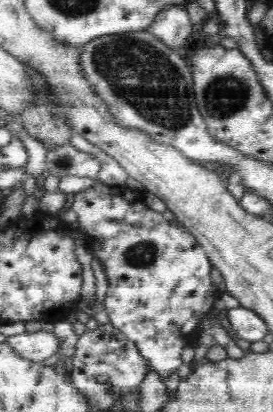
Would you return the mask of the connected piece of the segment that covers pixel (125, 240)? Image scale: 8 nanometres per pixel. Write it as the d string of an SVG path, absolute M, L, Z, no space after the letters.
M96 184L82 192L74 194L74 202L71 208L78 214L77 220L79 221L80 232L84 234L86 242L92 252L100 260L104 271L106 272L107 278L109 280L108 292L105 299L105 309L106 313L110 318L110 323L118 328L129 340L137 344L140 354L142 357L148 361L148 370L156 371L162 381L168 378L170 374L178 369L182 362L182 351L184 350L184 340L186 336L190 334L196 334L198 332L198 326L204 318L209 318L209 313L213 310L214 302L216 298L216 288L212 284L212 278L210 278L210 273L213 268L206 251L202 248L202 245L198 243L196 237L182 225L177 220L168 221L162 217L162 213L150 209L146 203L136 200L134 196L134 190L125 187L125 190L119 191L119 186L110 187L105 184Z

